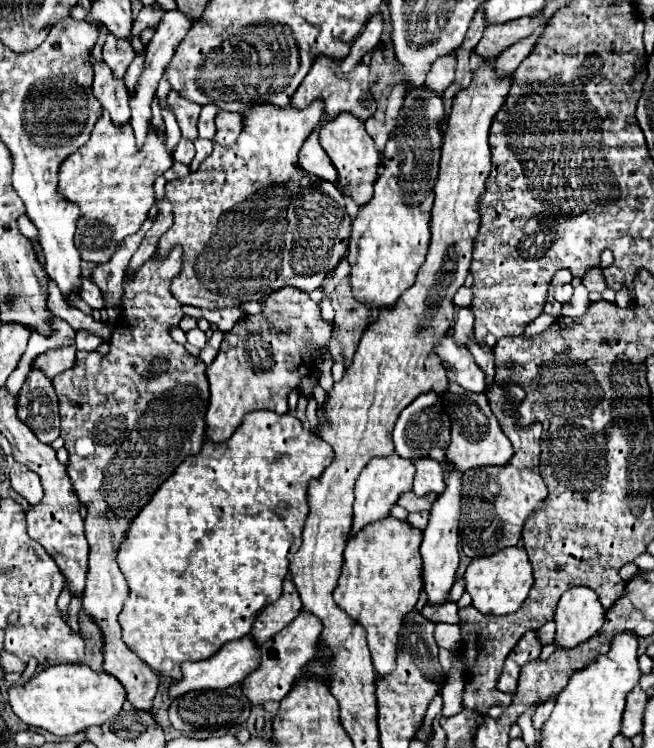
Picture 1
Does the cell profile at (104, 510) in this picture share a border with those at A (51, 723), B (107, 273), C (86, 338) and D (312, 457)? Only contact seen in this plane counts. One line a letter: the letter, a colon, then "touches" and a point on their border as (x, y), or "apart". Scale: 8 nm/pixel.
A: touches (117, 679)
B: touches (121, 290)
C: touches (87, 351)
D: touches (124, 574)

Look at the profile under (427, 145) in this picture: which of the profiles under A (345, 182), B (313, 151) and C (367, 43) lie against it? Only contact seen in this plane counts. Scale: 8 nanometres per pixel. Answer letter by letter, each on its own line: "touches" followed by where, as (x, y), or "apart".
A: touches (374, 182)
B: apart
C: apart

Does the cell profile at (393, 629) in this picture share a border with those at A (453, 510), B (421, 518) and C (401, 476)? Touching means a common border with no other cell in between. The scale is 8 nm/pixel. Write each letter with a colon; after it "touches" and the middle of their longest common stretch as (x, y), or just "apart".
A: touches (422, 560)
B: touches (412, 526)
C: touches (367, 525)

